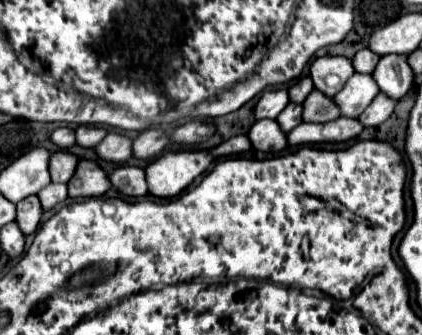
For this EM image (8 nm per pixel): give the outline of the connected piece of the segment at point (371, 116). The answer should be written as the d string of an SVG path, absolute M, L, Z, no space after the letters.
M377 94L375 100L369 104L369 108L359 116L359 120L363 122L363 126L379 126L381 122L385 122L393 110L397 106L397 100L389 98L387 94Z

